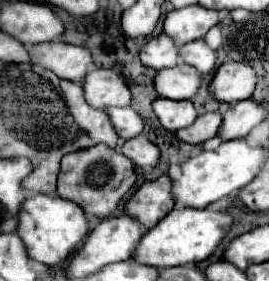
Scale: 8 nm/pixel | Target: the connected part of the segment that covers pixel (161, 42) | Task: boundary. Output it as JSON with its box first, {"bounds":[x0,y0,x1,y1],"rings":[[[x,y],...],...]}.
{"bounds":[141,33,179,71],"rings":[[[161,33],[159,37],[153,37],[149,43],[143,45],[141,61],[143,65],[157,69],[157,71],[175,67],[179,63],[179,47],[171,41],[169,35]]]}

